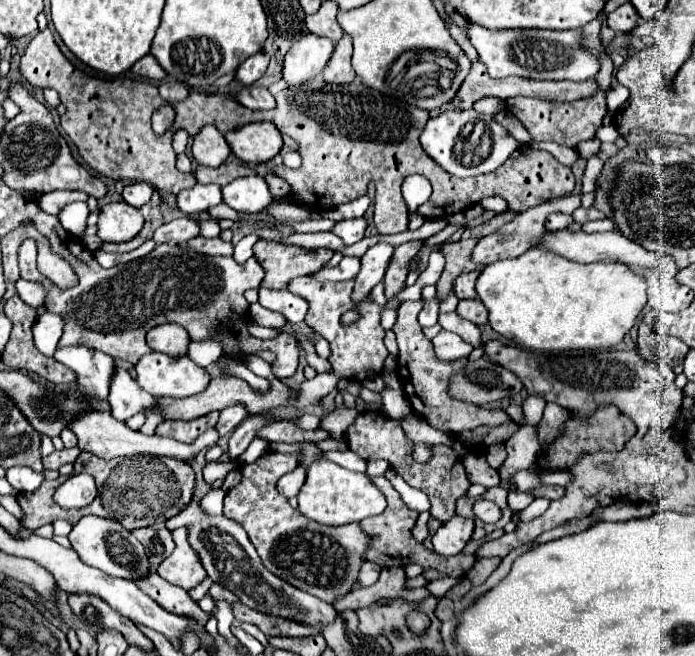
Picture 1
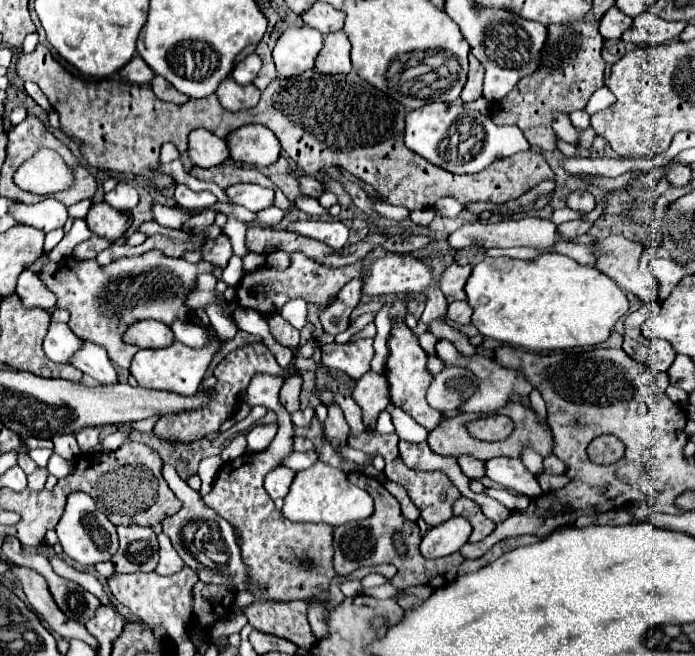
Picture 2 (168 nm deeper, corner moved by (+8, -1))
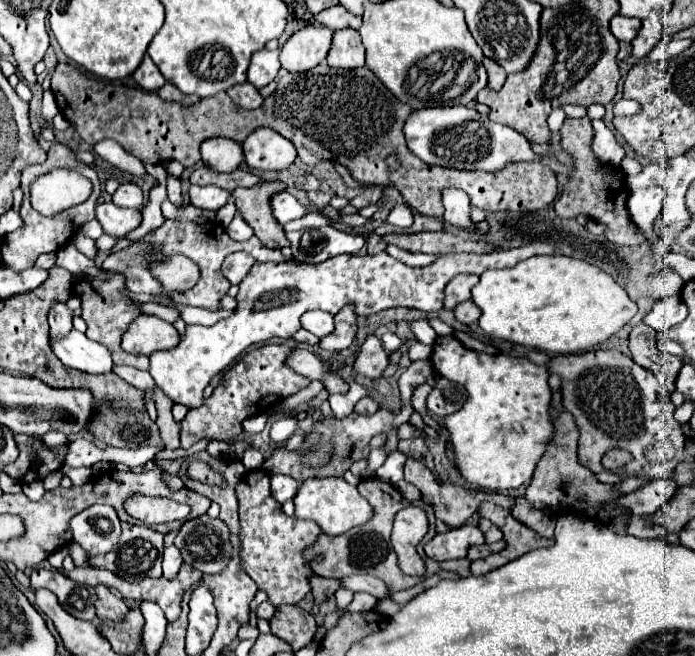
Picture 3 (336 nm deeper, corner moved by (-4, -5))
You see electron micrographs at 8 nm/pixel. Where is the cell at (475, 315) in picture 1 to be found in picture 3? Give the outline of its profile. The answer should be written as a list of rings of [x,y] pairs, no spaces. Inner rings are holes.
[[[464,301],[464,303],[460,303],[460,305],[454,309],[454,315],[456,315],[456,319],[458,319],[460,323],[472,325],[472,323],[478,321],[480,311],[478,311],[478,307],[476,307],[472,301]]]

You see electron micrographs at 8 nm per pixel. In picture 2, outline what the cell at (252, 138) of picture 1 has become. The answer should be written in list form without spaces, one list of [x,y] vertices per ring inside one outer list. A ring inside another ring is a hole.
[[[244,125],[226,137],[230,157],[238,165],[266,167],[276,163],[280,155],[280,141],[264,125]]]

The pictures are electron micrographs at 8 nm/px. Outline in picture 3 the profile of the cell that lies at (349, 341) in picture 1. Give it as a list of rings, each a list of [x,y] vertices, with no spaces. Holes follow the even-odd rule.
[[[368,335],[354,361],[354,371],[368,379],[378,379],[382,377],[386,367],[388,367],[388,353],[384,351],[378,337]]]

